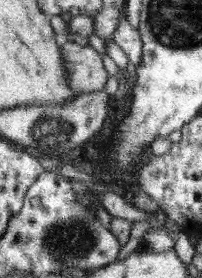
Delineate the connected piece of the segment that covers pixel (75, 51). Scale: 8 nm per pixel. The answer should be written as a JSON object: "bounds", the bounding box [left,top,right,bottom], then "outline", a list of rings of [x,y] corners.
{"bounds":[61,41,108,95],"outline":[[[86,41],[82,46],[74,42],[66,43],[61,52],[68,70],[69,84],[78,95],[102,91],[108,75],[103,64],[103,56]]]}

